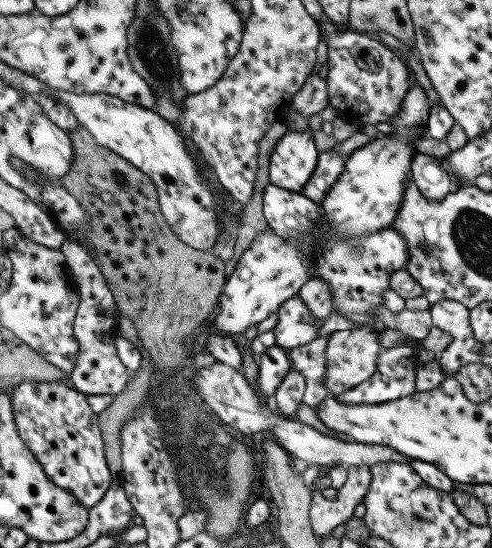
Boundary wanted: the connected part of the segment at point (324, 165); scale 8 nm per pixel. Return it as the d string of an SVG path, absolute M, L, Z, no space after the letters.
M335 146L330 150L323 151L318 155L318 164L310 181L302 189L302 195L312 202L320 203L334 186L338 176L344 173L345 160L341 154L340 147Z

